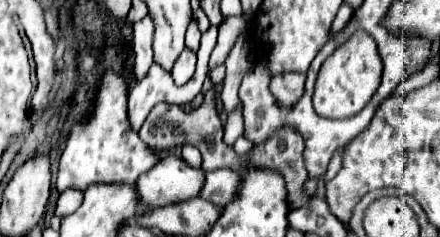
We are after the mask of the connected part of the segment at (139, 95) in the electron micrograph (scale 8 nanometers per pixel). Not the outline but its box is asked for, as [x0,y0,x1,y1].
[128,26,218,132]

